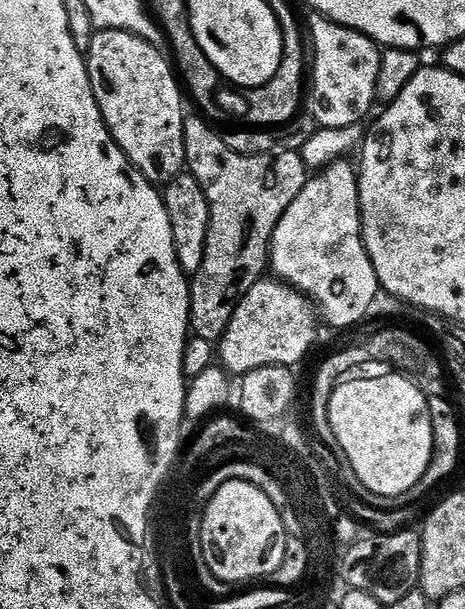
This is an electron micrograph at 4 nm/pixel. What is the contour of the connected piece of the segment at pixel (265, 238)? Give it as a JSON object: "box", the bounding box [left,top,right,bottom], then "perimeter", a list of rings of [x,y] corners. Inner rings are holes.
{"box":[184,116,310,343],"perimeter":[[[195,116],[184,118],[184,146],[186,153],[192,153],[192,164],[186,169],[189,173],[200,173],[197,182],[208,200],[210,227],[202,267],[194,274],[190,285],[190,329],[195,336],[216,343],[228,329],[236,302],[265,276],[274,231],[290,203],[294,203],[304,189],[310,170],[296,153],[235,153],[223,136],[207,125],[209,122],[203,116]]]}

